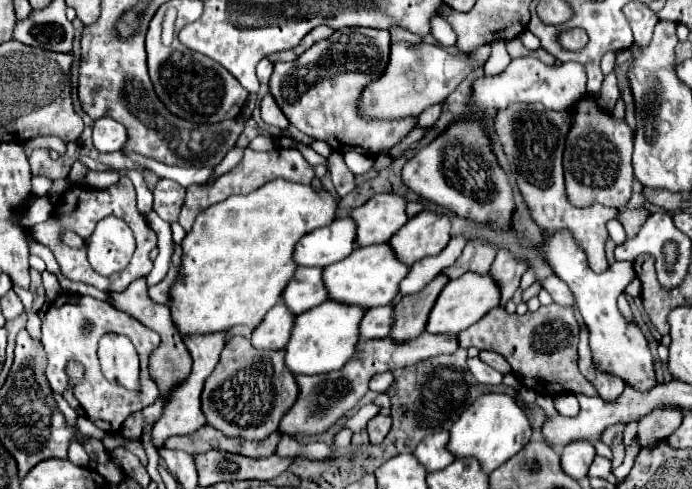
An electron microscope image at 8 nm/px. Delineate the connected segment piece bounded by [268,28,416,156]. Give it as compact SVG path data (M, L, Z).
M344 28L334 32L330 38L316 42L312 48L308 48L302 56L298 56L294 62L276 62L274 74L270 78L270 94L274 96L280 110L286 114L290 124L294 124L300 132L314 140L326 140L336 152L348 152L358 150L368 156L376 156L380 152L386 152L394 144L398 144L416 124L416 118L400 118L400 120L366 120L358 116L356 112L356 100L362 92L362 88L372 80L372 74L378 76L384 72L388 64L390 54L390 32L388 30L366 30L366 28Z

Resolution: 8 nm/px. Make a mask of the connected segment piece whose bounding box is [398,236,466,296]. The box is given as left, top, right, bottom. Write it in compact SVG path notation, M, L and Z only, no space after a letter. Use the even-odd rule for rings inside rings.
M456 236L448 242L448 246L436 254L436 256L430 256L430 258L422 258L418 260L406 274L406 278L400 282L400 296L406 296L406 294L414 294L418 290L422 290L430 280L434 280L444 268L452 266L456 262L456 258L460 256L462 248L466 244L466 238L462 236Z

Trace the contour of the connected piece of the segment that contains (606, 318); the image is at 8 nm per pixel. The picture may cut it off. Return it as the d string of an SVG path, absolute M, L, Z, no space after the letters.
M554 232L548 240L542 238L538 246L540 254L544 256L544 262L552 268L552 272L564 280L574 296L576 296L576 306L584 318L584 324L590 330L590 348L594 354L594 364L610 374L620 376L624 382L632 384L638 390L648 390L656 386L656 374L652 368L652 354L648 350L646 338L640 332L636 324L628 324L618 308L616 300L628 286L628 282L634 276L634 268L630 262L616 262L614 264L614 276L600 276L596 274L588 264L586 264L586 252L574 244L574 236L570 232Z

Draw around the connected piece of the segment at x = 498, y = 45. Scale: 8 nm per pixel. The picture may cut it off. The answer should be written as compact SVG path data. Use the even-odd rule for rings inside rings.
M502 40L491 43L491 54L484 65L485 74L496 75L501 73L511 62L505 43Z

